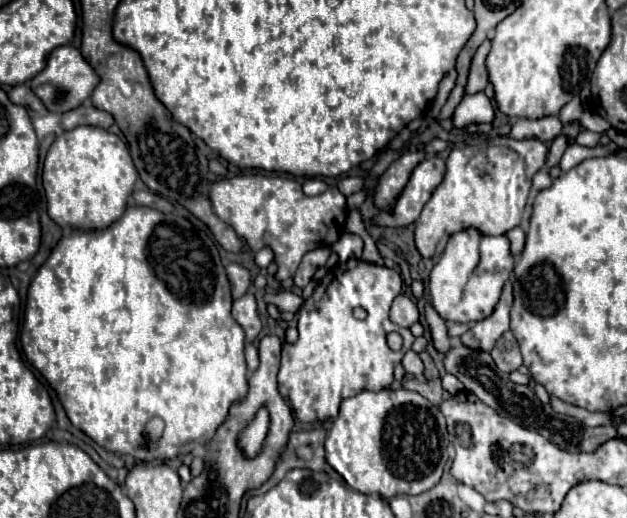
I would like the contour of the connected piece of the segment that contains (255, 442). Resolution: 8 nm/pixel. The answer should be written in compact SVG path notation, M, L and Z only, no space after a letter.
M261 408L253 418L253 422L239 436L239 446L247 456L255 456L261 452L263 440L267 436L267 428L269 428L269 414L265 408Z

